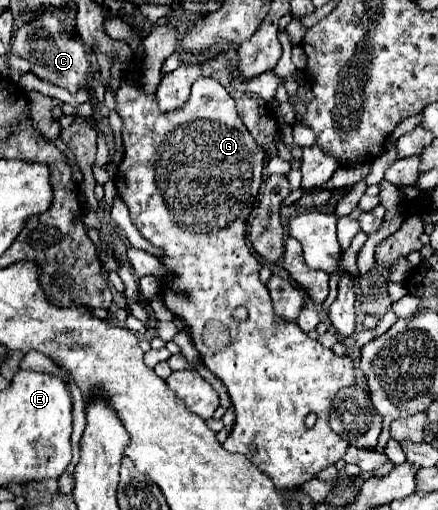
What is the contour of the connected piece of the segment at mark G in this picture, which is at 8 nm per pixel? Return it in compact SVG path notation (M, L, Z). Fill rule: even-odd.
M131 72L131 74L125 74L123 80L121 80L121 86L119 86L119 92L115 94L115 100L117 100L117 114L123 118L125 126L123 126L123 146L125 146L125 156L121 160L121 164L117 166L117 174L115 174L115 186L117 186L117 192L119 196L123 198L123 202L127 204L129 212L131 212L131 220L133 224L139 228L139 232L155 246L155 248L161 248L163 250L163 256L159 258L161 260L161 266L169 272L165 278L163 278L163 288L169 290L169 292L163 292L163 304L165 308L181 322L187 324L187 332L193 340L193 346L197 348L197 352L201 354L201 360L203 364L225 384L227 392L229 392L229 398L231 398L231 404L235 408L235 426L229 434L229 438L225 440L223 448L229 450L229 452L239 452L239 454L247 454L249 460L261 470L265 472L275 484L277 488L299 488L303 482L311 480L319 470L327 468L329 464L335 464L339 458L343 458L345 450L347 450L347 442L337 436L337 432L331 430L329 426L329 414L331 414L331 402L335 398L335 394L341 390L341 388L347 388L347 386L353 386L355 384L355 362L353 358L349 356L337 356L331 348L325 348L321 346L317 340L311 340L295 322L287 322L287 320L281 320L275 310L273 310L273 304L271 304L271 296L269 296L269 290L267 286L259 280L259 270L261 270L261 262L257 258L257 254L253 252L253 248L247 244L247 238L245 238L245 226L247 226L247 218L249 214L253 212L255 208L255 200L257 200L257 192L259 192L259 186L261 186L261 172L263 172L263 162L265 162L265 152L263 148L255 142L255 138L247 132L245 124L239 120L237 116L237 110L235 110L235 100L229 96L229 92L213 78L201 78L201 92L197 92L197 98L189 98L185 108L177 108L173 112L163 112L159 110L157 106L157 98L153 92L145 92L145 88L139 84L137 80L137 72ZM237 306L245 306L247 312L249 312L249 318L239 322L233 318L233 308ZM309 412L315 412L317 414L317 424L313 428L305 428L305 416Z

